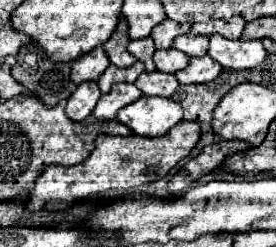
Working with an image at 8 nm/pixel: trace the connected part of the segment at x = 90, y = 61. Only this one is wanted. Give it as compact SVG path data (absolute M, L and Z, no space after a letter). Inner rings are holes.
M96 47L90 53L82 55L80 59L74 59L70 63L72 73L70 79L78 85L82 81L98 81L98 77L106 71L106 67L110 65L108 55L104 53L104 47Z

